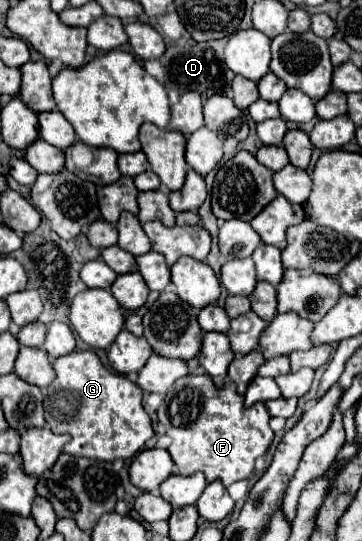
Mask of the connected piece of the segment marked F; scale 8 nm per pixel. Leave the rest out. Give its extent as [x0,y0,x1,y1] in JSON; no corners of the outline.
[158,376,274,488]

